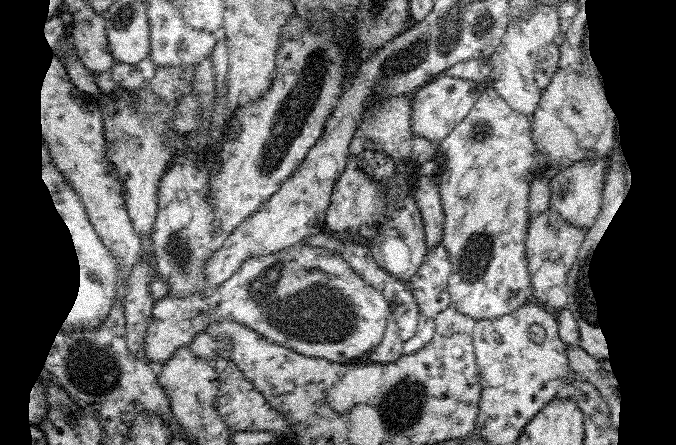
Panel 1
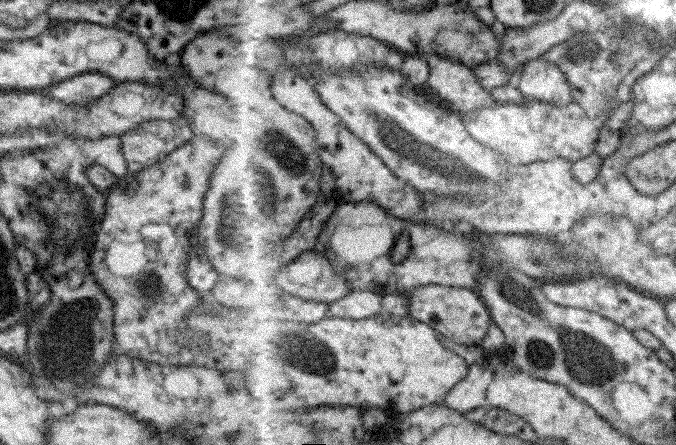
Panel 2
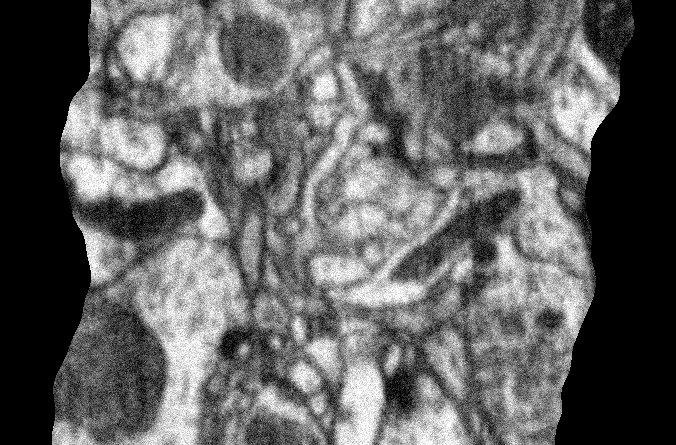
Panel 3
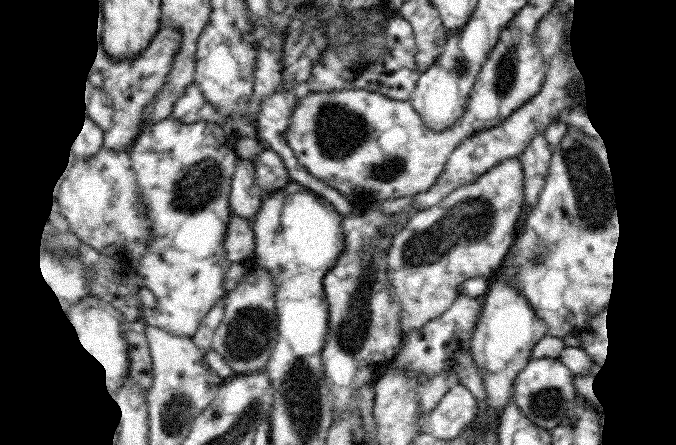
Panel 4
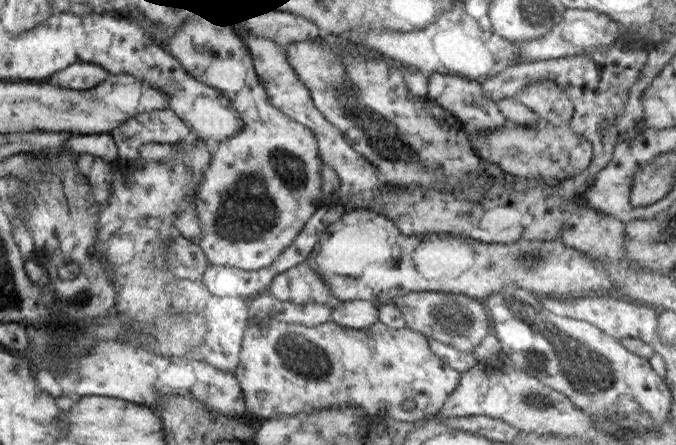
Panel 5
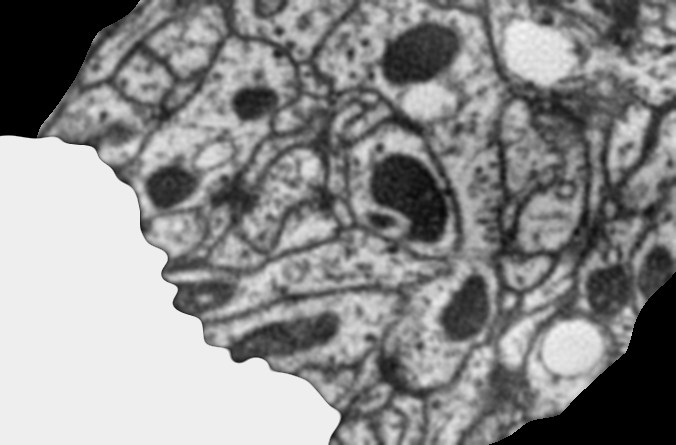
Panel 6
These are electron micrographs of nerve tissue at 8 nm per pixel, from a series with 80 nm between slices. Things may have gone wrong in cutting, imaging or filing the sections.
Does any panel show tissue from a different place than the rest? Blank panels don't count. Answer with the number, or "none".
3

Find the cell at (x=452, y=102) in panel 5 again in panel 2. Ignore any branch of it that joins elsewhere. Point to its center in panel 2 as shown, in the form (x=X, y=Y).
(x=451, y=81)

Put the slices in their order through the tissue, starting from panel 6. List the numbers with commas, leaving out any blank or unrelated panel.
6, 1, 2, 5, 4

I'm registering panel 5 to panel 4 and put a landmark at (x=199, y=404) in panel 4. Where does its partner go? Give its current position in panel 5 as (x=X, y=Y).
(x=519, y=374)

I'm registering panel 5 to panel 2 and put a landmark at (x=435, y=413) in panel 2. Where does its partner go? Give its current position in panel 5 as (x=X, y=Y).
(x=436, y=422)

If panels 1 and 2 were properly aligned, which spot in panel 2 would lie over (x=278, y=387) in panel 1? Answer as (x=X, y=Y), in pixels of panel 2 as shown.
(x=172, y=175)

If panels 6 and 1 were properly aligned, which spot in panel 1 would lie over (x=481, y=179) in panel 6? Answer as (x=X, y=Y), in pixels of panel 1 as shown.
(x=263, y=365)

